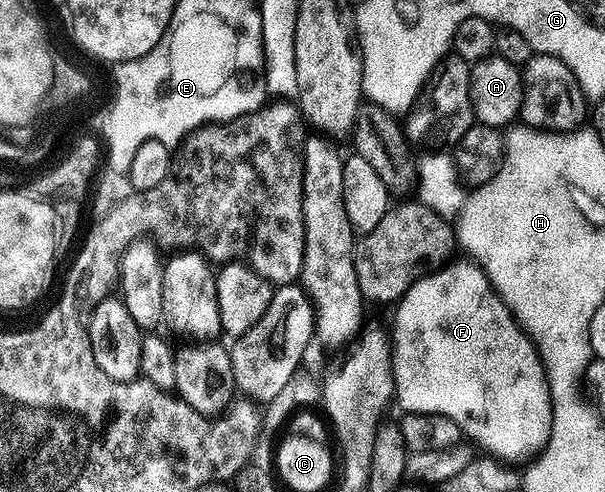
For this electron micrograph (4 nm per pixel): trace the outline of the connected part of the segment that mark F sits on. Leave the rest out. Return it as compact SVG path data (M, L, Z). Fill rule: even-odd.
M472 261L465 263L450 262L439 271L432 271L429 275L424 275L419 281L407 289L407 293L396 304L397 312L393 315L393 331L391 330L391 350L393 352L393 386L395 388L395 399L401 402L401 411L408 413L435 413L436 415L446 415L459 425L462 436L470 444L482 447L482 452L488 453L494 460L509 461L505 459L525 459L528 455L536 456L544 452L549 446L551 437L551 425L553 424L553 406L549 396L549 382L545 380L545 366L541 363L539 353L535 345L529 340L524 329L514 319L513 314L506 307L505 302L497 296L497 290L489 284L489 278L483 273L483 269Z

